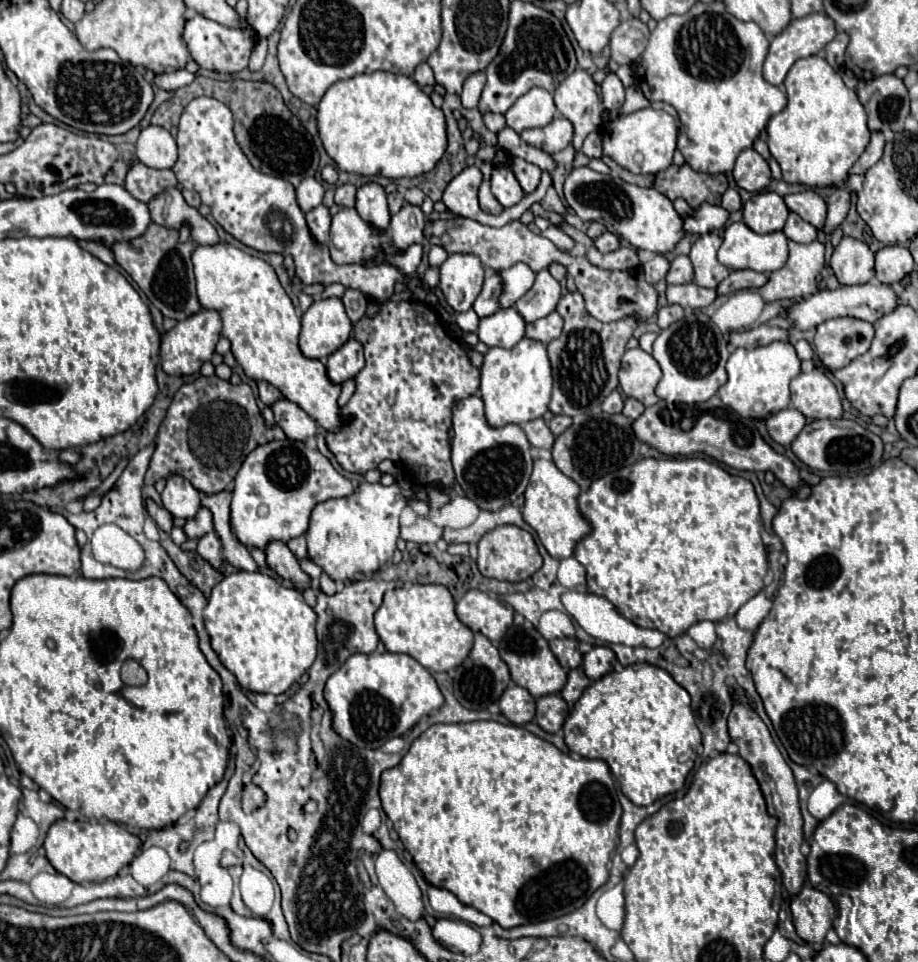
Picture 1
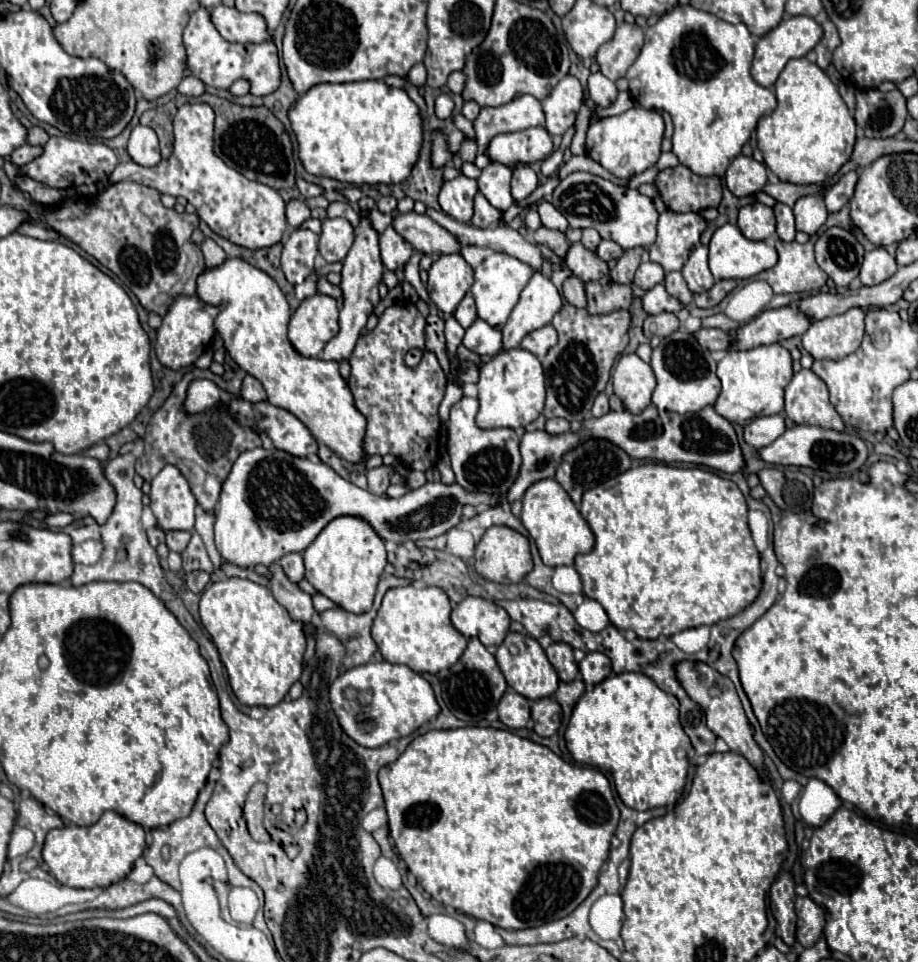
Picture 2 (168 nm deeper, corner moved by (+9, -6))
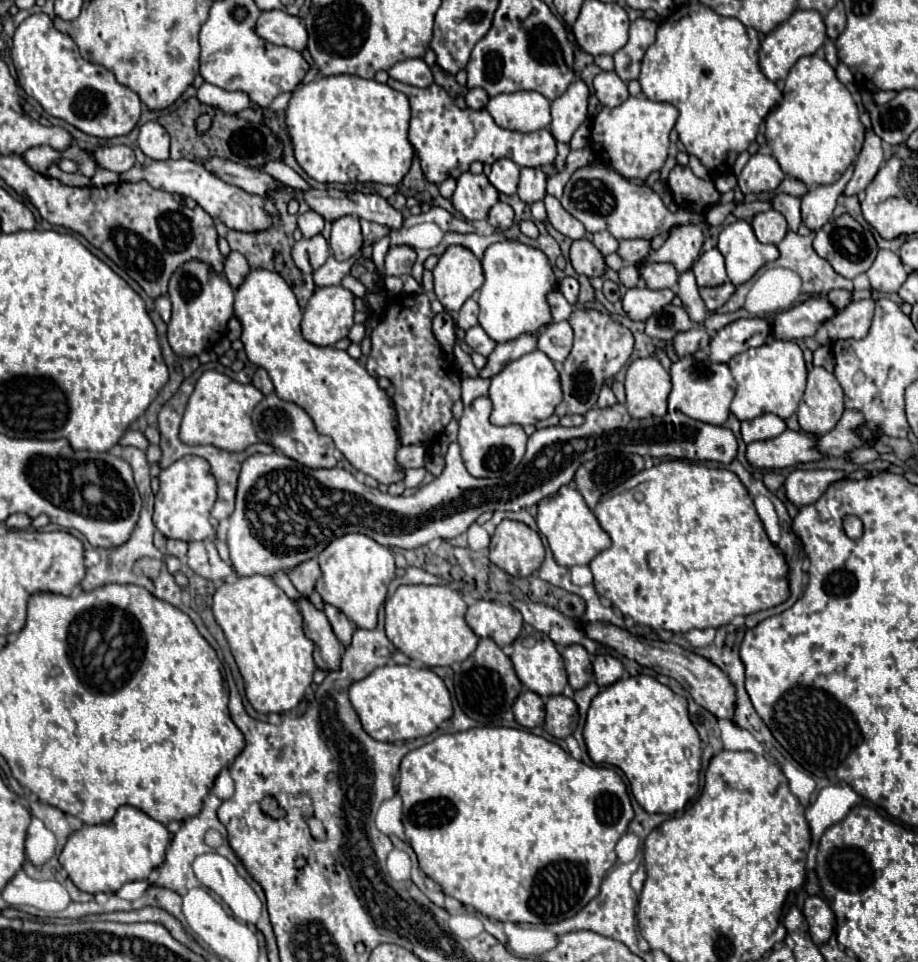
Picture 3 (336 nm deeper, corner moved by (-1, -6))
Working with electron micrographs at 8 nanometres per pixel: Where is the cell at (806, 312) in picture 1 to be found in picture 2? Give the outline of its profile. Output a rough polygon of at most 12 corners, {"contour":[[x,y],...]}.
{"contour":[[797,306],[761,312],[735,334],[747,350],[805,334],[811,318]]}

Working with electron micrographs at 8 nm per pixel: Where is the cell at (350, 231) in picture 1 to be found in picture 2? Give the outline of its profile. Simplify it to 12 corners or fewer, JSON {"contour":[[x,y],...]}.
{"contour":[[347,218],[323,222],[319,254],[343,262],[353,244]]}

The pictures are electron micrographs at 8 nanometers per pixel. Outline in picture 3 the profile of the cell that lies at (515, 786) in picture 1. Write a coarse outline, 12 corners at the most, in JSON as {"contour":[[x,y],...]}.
{"contour":[[517,728],[401,760],[421,870],[499,922],[575,916],[633,818]]}

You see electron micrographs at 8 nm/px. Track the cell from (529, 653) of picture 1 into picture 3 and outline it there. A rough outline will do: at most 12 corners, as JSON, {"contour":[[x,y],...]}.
{"contour":[[545,634],[513,642],[523,686],[541,698],[567,686],[563,658]]}

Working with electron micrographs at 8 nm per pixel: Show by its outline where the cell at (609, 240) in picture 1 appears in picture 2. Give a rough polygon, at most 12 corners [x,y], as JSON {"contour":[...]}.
{"contour":[[601,240],[595,254],[609,262],[623,254],[613,240]]}

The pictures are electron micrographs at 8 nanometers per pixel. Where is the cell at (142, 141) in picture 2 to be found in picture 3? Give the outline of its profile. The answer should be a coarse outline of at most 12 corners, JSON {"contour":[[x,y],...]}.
{"contour":[[159,122],[139,128],[139,148],[169,158],[169,134]]}

